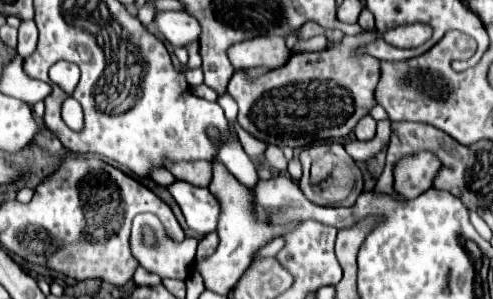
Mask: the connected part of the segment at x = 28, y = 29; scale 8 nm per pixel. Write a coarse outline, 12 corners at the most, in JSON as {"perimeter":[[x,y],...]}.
{"perimeter":[[33,20],[19,26],[17,54],[27,58],[37,46]]}

